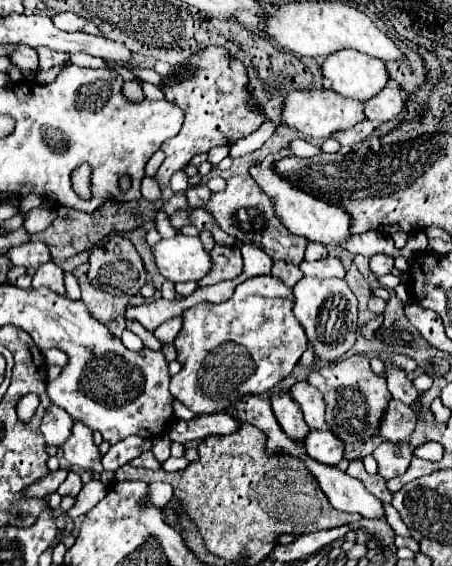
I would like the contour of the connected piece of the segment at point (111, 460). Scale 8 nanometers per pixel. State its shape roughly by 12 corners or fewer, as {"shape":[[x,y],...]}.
{"shape":[[121,439],[101,459],[105,471],[117,471],[151,449],[151,439]]}

